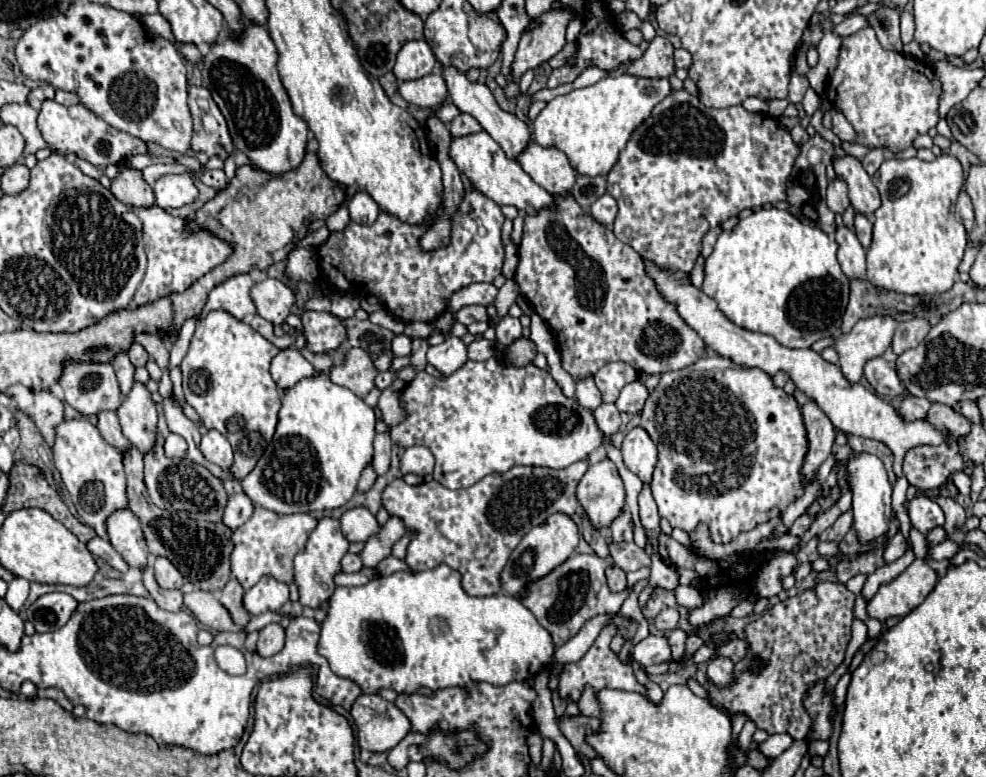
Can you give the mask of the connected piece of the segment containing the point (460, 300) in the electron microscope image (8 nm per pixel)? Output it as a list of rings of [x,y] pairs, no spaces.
[[[472,283],[452,295],[448,307],[452,313],[458,313],[462,307],[468,305],[490,305],[498,295],[498,289],[492,283]]]

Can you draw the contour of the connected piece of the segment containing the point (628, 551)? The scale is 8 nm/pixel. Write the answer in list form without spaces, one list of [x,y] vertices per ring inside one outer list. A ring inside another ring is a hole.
[[[608,543],[608,551],[610,557],[614,559],[614,563],[628,571],[638,571],[642,567],[650,567],[650,555],[646,555],[644,549],[640,549],[638,545],[626,545],[626,543]]]

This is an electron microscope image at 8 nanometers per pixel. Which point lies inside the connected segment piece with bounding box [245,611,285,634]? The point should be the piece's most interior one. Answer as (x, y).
(257, 622)

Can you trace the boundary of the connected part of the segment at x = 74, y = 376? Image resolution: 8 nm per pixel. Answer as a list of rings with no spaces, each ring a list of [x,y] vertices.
[[[68,363],[60,379],[60,387],[64,389],[66,403],[84,417],[98,415],[100,411],[116,411],[122,403],[120,387],[110,363]]]

